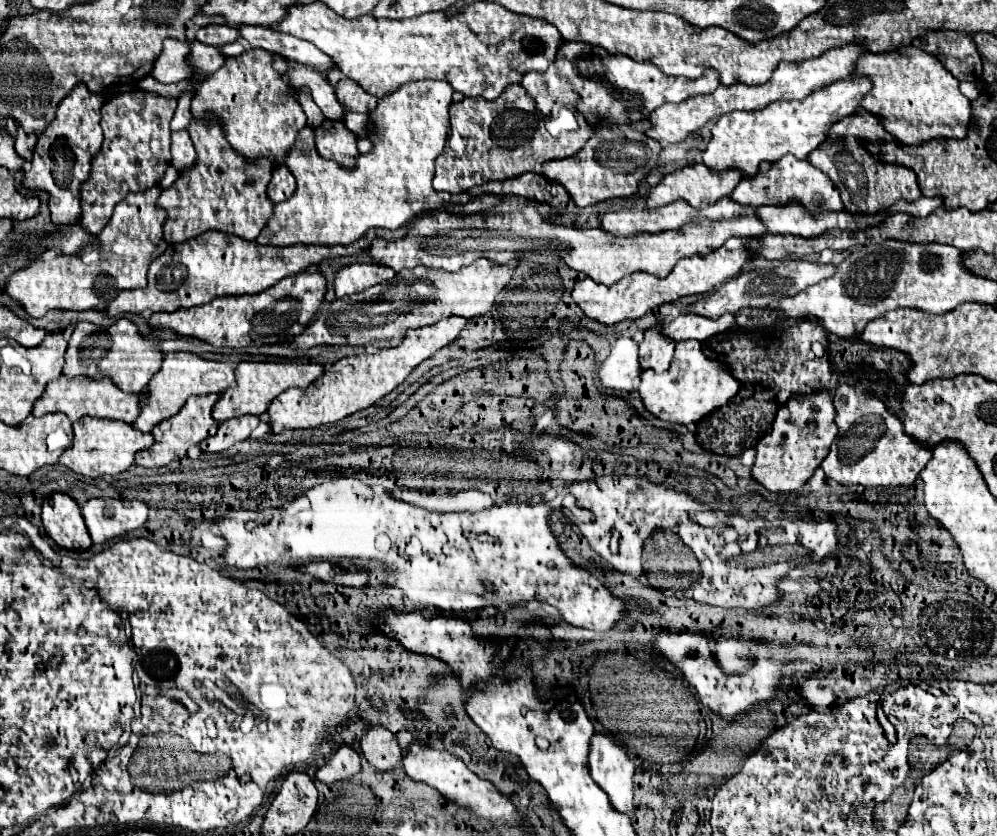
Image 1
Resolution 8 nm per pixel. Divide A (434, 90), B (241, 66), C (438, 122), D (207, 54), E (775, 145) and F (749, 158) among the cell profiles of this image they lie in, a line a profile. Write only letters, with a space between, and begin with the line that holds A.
A C
B
D
E F

